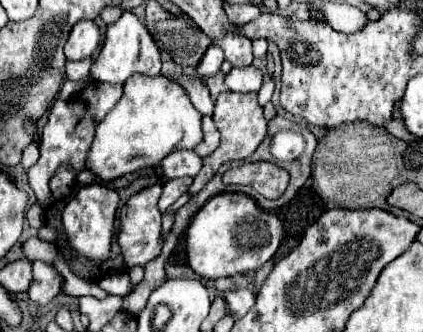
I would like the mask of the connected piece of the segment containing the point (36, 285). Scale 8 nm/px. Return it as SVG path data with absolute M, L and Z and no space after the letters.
M33 261L33 281L29 285L29 299L45 307L49 305L57 295L61 293L61 275L55 267L43 263L43 261Z

